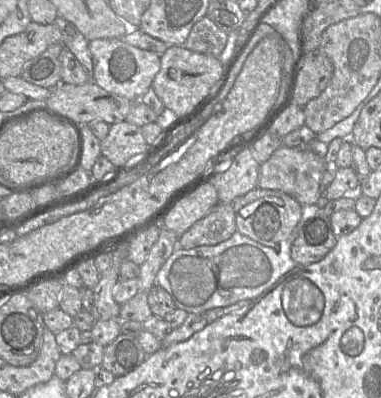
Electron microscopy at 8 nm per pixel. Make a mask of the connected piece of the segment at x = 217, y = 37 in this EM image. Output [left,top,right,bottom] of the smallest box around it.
[184,16,228,58]

